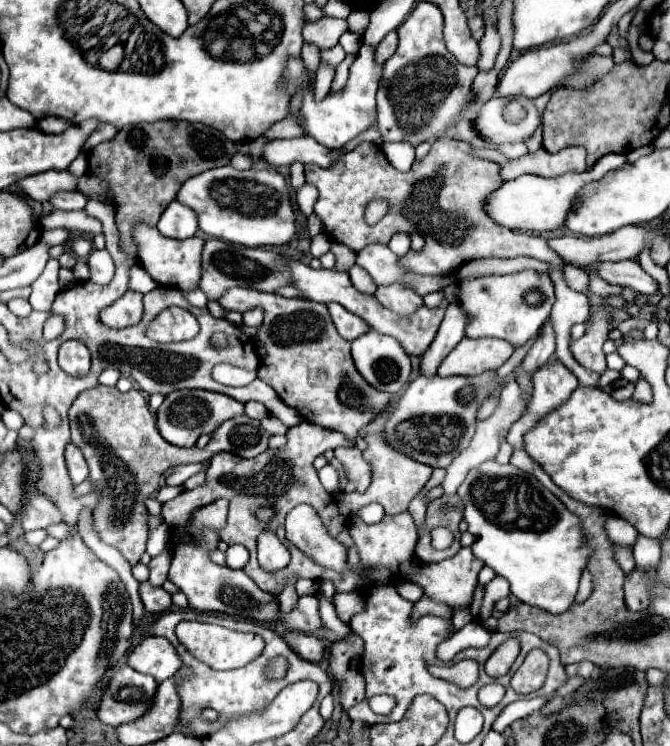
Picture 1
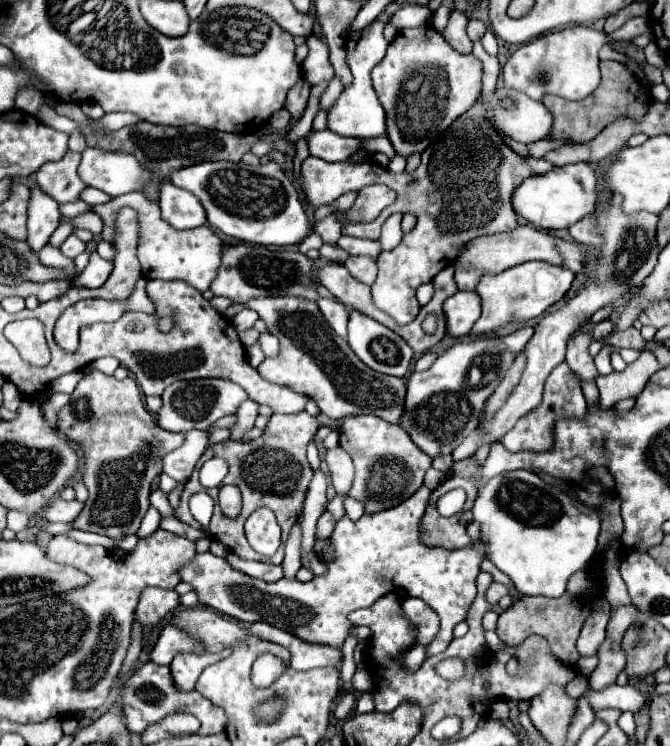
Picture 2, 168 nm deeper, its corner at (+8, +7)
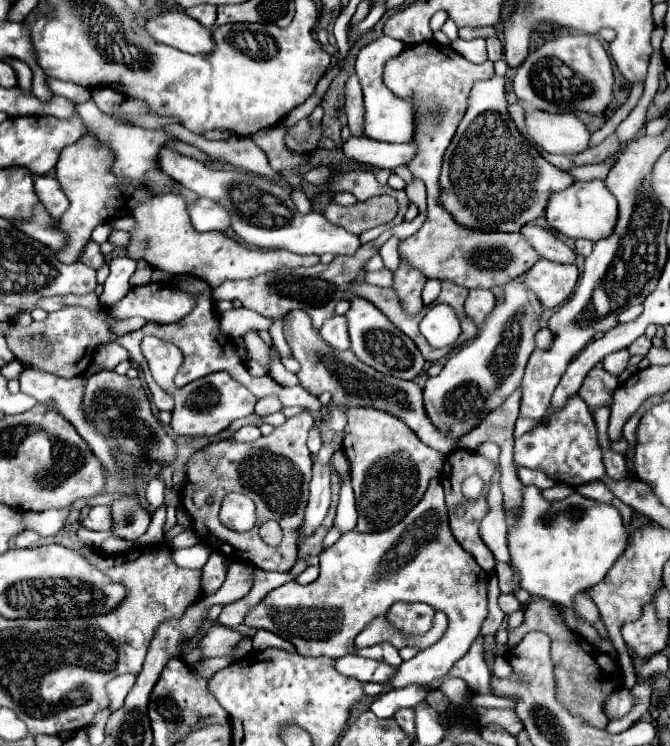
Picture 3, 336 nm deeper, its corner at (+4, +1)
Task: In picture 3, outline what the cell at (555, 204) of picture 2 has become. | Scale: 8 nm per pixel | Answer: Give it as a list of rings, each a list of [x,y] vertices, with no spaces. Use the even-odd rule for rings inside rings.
[[[588,180],[588,182],[574,182],[562,192],[554,192],[548,198],[548,206],[544,210],[546,222],[552,230],[568,238],[588,238],[600,240],[612,232],[612,224],[616,222],[616,198],[606,188],[604,180]]]

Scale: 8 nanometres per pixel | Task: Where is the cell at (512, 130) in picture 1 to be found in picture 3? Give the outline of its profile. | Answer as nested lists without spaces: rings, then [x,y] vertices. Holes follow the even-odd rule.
[[[544,110],[526,112],[526,140],[538,150],[552,154],[578,154],[586,150],[590,132],[584,124],[568,112],[550,114]]]

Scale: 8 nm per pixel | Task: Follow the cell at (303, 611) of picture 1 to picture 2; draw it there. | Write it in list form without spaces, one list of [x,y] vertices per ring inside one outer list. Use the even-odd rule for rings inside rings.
[[[422,486],[414,496],[400,506],[376,514],[364,514],[352,522],[348,516],[336,522],[330,536],[334,558],[326,562],[328,572],[314,576],[310,582],[296,578],[282,578],[278,582],[264,582],[234,570],[226,558],[210,552],[196,554],[196,558],[180,570],[182,582],[194,586],[200,602],[240,622],[268,622],[280,630],[288,630],[304,642],[326,644],[342,648],[352,628],[348,614],[358,608],[372,606],[388,592],[404,590],[408,596],[424,600],[440,616],[440,632],[426,646],[426,658],[440,654],[452,642],[454,626],[466,620],[466,614],[476,598],[476,576],[484,558],[482,544],[472,548],[442,550],[426,546],[420,540],[420,521],[430,500],[430,488]]]

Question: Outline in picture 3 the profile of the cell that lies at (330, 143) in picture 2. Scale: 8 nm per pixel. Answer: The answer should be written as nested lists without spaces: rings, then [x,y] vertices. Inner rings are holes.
[[[350,136],[342,142],[342,152],[346,158],[356,160],[360,164],[372,164],[376,168],[396,168],[400,164],[408,164],[414,156],[412,144],[388,144],[376,142],[366,136]]]

